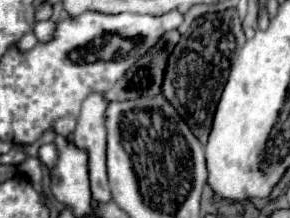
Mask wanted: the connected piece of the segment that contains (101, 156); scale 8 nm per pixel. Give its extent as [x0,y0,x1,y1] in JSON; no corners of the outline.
[75,92,111,202]

